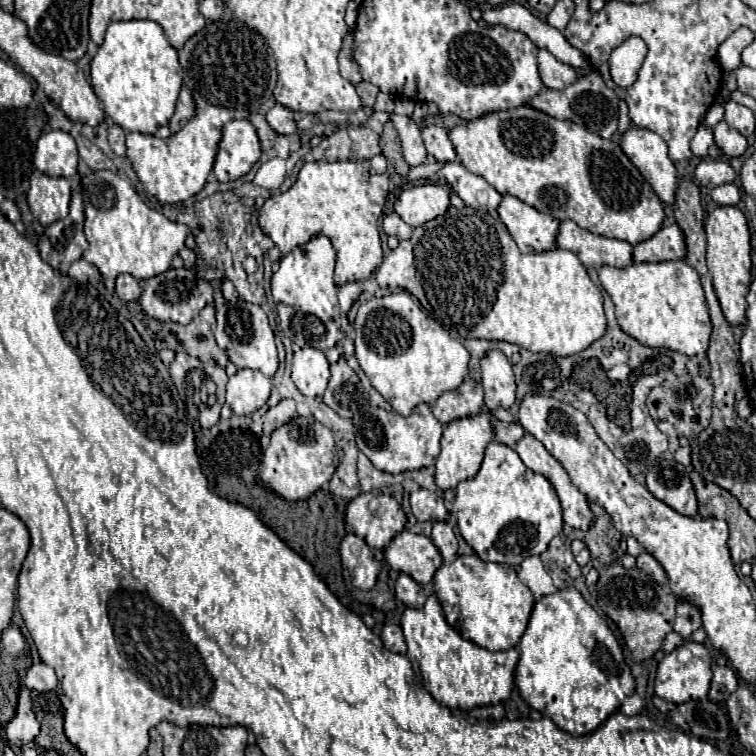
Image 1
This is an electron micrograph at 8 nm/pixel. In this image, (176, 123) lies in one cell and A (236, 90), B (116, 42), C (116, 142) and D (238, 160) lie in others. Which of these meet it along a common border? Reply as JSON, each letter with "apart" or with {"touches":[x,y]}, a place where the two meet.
{"A":{"touches":[193,108]},"B":{"touches":[175,104]},"C":"apart","D":"apart"}

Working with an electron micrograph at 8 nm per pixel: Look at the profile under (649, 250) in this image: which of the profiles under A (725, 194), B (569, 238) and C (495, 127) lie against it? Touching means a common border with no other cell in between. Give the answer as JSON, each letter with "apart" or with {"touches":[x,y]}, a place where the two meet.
{"A":"apart","B":{"touches":[631,254]},"C":{"touches":[651,236]}}

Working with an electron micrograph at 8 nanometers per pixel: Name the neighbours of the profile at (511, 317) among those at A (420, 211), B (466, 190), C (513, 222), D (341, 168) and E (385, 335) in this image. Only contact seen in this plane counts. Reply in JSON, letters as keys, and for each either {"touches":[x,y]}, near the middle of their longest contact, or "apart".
{"A":{"touches":[433,218]},"B":{"touches":[480,207]},"C":{"touches":[515,240]},"D":{"touches":[378,265]},"E":{"touches":[434,317]}}

